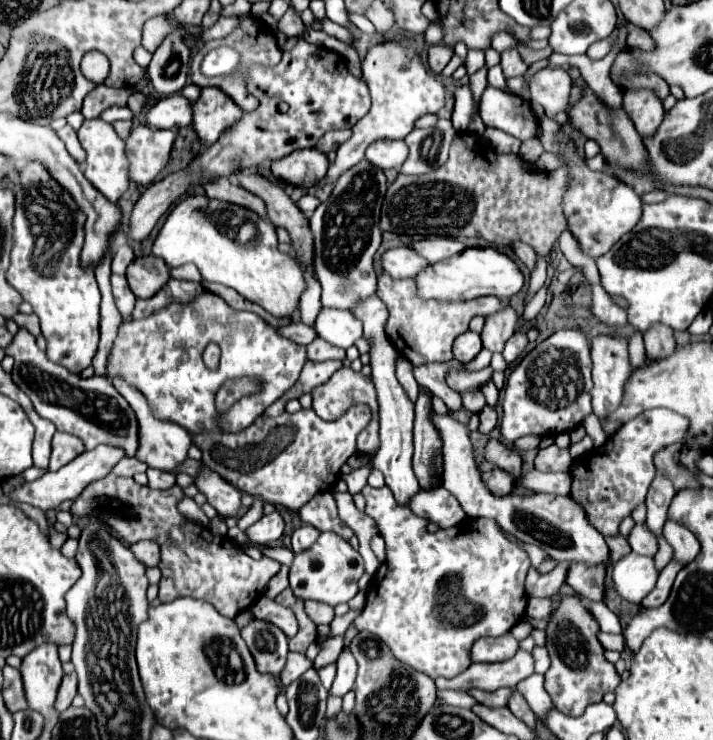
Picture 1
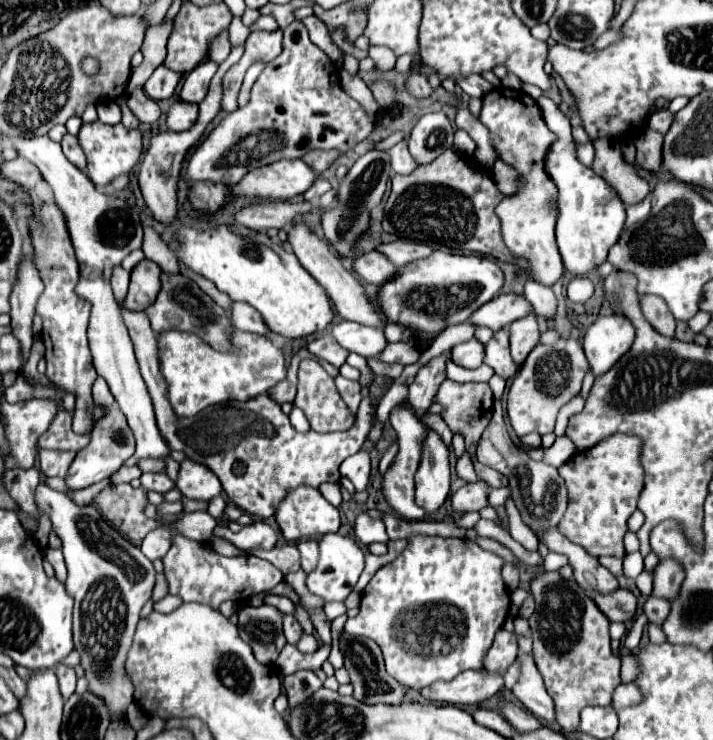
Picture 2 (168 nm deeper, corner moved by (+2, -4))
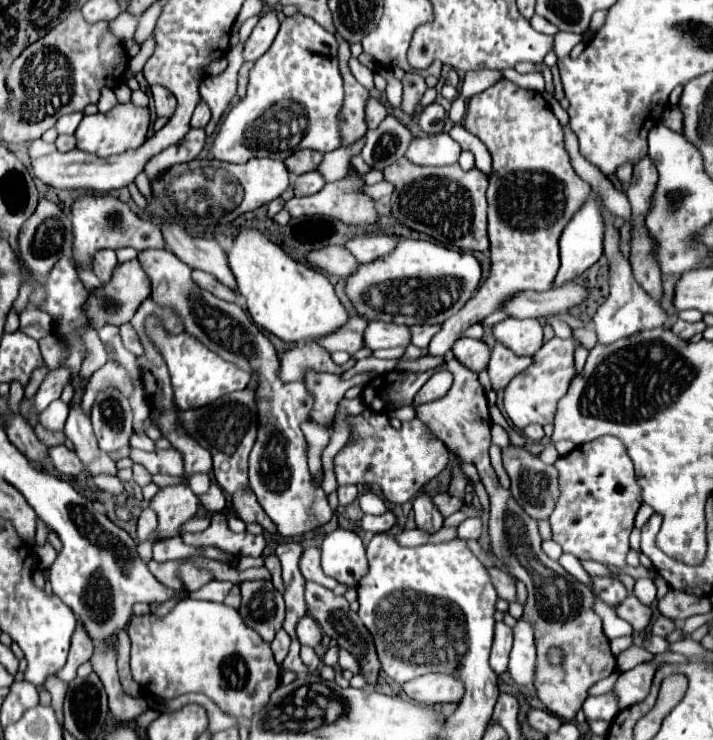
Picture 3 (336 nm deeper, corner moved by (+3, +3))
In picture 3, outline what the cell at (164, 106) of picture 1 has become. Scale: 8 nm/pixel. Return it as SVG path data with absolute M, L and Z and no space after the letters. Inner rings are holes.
M201 100L193 112L193 118L191 118L191 128L205 128L207 122L211 118L211 110L207 106L205 100Z

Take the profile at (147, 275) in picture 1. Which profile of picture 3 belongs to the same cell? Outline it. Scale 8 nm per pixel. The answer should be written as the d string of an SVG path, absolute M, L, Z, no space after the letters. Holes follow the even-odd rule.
M135 258L135 260L119 264L119 268L115 268L115 276L111 278L111 282L105 284L105 288L101 288L101 292L97 292L95 296L89 296L87 316L91 316L91 328L95 328L95 324L121 326L129 322L133 314L137 312L137 308L141 306L141 302L149 296L151 296L151 280L147 272L143 270L141 262Z

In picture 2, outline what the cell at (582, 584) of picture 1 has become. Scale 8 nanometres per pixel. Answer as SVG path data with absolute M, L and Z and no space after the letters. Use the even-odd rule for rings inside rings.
M618 589L610 595L592 595L592 599L596 601L598 609L610 619L610 621L630 621L636 615L636 607L638 601L636 597L626 591L626 589Z

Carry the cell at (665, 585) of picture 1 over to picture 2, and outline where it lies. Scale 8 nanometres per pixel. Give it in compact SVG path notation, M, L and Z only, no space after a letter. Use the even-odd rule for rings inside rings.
M650 597L644 605L644 613L648 615L648 621L662 627L664 619L668 617L668 611L670 611L670 603L664 601L664 599L656 599L656 597Z

